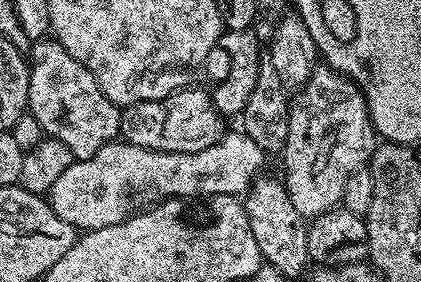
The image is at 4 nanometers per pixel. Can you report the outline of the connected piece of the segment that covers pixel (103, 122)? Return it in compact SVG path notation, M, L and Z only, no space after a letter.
M56 39L32 42L27 57L31 62L28 113L35 119L39 119L39 127L45 137L59 139L59 143L64 143L67 151L71 151L71 155L78 161L95 155L95 151L99 151L99 147L103 147L108 141L118 140L121 131L121 109L114 101L107 99L107 95L103 95L99 83L95 83L95 75L91 75L91 71L87 71L87 67L83 67L79 59L70 55L67 47L63 47L63 43L59 43Z

